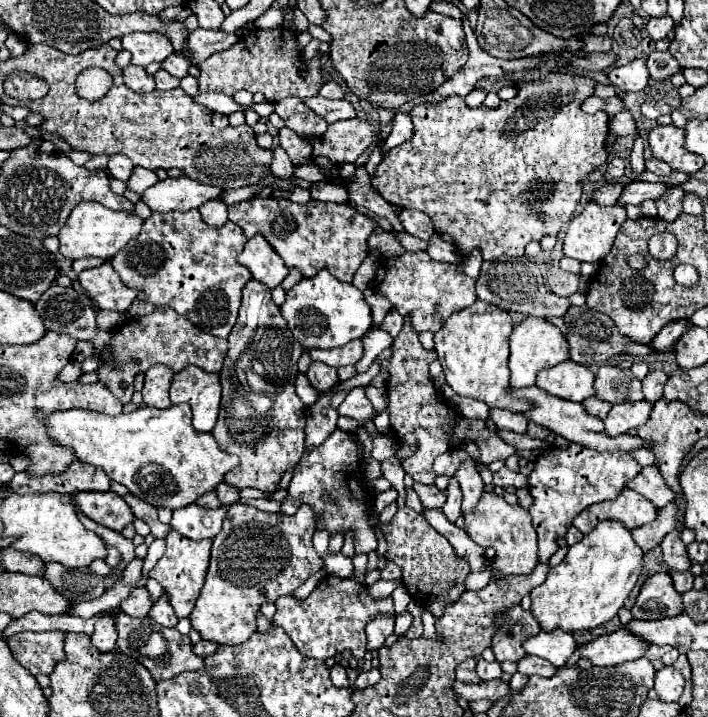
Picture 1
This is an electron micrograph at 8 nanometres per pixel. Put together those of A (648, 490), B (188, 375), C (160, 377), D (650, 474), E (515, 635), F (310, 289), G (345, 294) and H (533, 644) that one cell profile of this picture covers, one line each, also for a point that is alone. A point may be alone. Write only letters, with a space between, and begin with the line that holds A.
A D
B
C
E
F G
H

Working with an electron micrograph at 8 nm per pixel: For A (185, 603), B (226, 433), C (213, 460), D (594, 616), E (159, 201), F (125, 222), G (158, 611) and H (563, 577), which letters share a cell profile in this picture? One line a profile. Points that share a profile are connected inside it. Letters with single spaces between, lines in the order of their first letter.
A
B
C
D H
E
F
G

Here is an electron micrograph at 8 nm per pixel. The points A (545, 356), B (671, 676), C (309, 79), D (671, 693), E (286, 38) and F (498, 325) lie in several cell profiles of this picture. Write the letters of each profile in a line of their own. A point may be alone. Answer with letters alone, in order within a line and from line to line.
A
B D
C E
F

